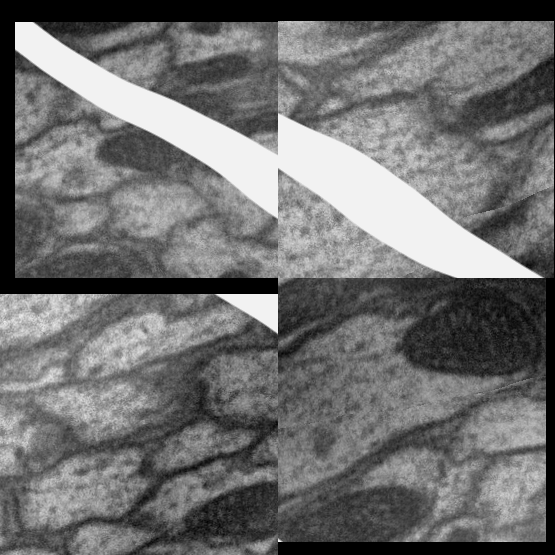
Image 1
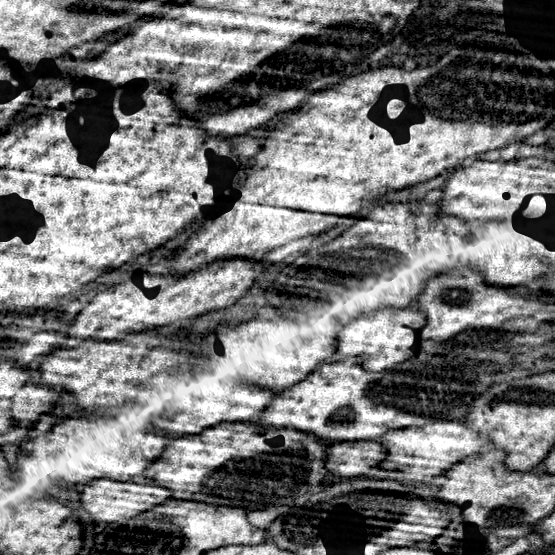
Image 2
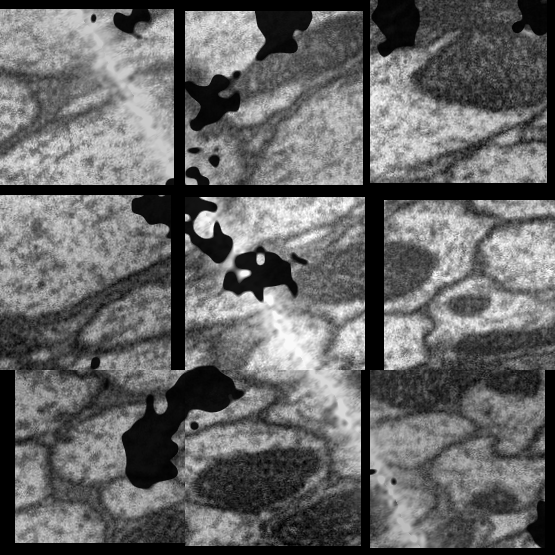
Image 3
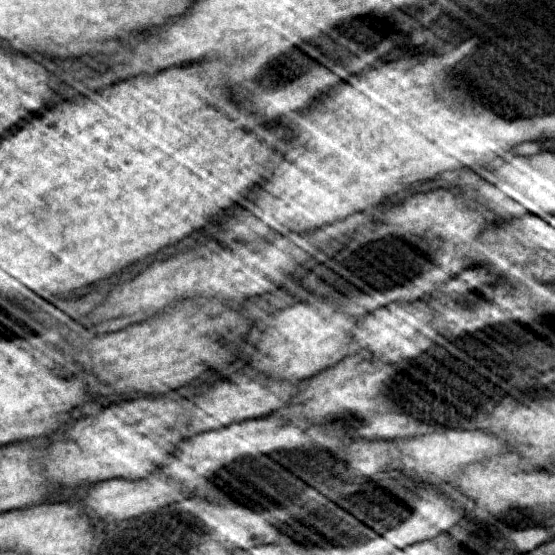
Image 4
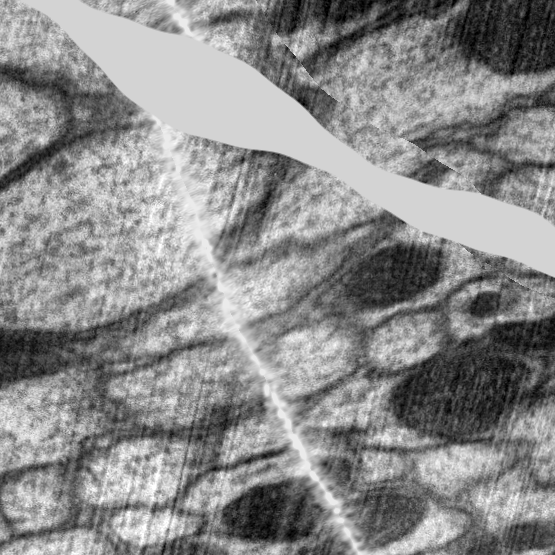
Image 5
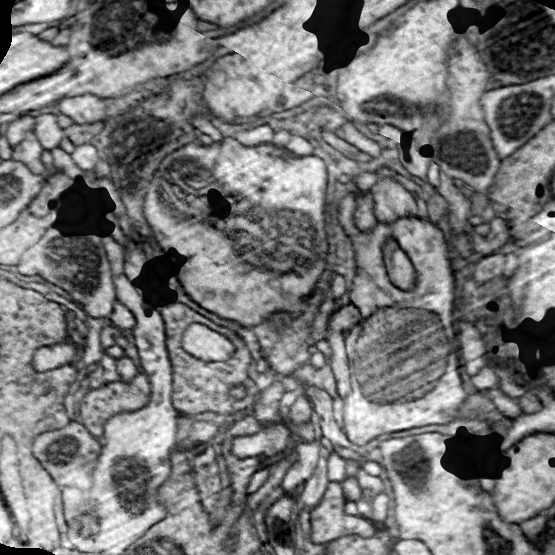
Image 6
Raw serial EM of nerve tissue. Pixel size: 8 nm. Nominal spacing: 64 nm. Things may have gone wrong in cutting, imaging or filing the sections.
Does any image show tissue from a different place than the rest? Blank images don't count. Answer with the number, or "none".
6

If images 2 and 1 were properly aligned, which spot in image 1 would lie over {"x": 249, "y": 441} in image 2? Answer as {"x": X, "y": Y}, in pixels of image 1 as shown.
{"x": 248, "y": 472}

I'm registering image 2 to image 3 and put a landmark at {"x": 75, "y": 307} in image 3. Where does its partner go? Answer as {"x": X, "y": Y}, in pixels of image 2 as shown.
{"x": 77, "y": 292}

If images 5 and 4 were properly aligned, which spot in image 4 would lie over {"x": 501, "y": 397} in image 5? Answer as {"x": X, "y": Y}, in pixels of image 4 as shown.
{"x": 495, "y": 393}

